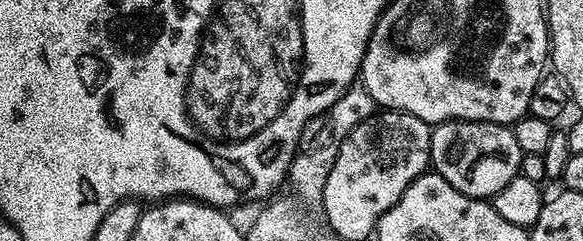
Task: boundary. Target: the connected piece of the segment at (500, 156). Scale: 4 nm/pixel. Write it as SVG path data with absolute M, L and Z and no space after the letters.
M446 120L433 125L430 134L430 163L460 194L490 200L504 190L522 167L523 152L517 145L513 127L475 120Z

